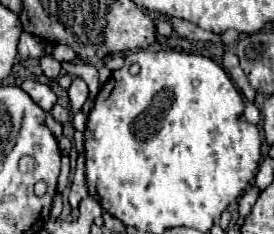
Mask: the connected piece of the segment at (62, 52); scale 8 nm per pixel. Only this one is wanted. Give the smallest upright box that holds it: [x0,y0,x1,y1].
[51,44,77,62]

